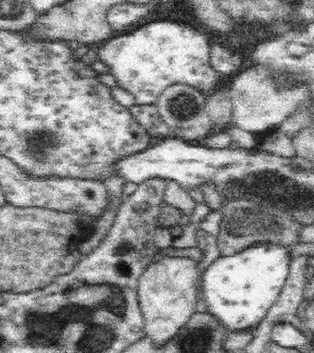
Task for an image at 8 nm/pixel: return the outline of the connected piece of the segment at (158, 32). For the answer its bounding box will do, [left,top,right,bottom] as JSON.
[96,20,224,106]

